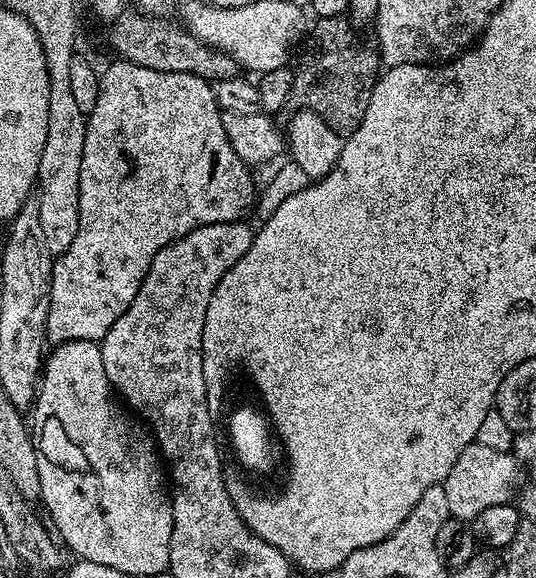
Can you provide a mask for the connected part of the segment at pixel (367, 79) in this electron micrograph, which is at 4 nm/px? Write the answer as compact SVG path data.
M330 17L329 19L316 19L311 24L310 34L303 44L304 56L300 64L295 64L292 77L292 94L298 100L301 99L303 106L309 111L318 113L322 121L334 129L341 137L352 135L362 125L362 117L366 113L366 105L370 105L372 91L376 87L376 80L382 71L382 60L380 52L375 46L360 40L361 32L347 18Z

